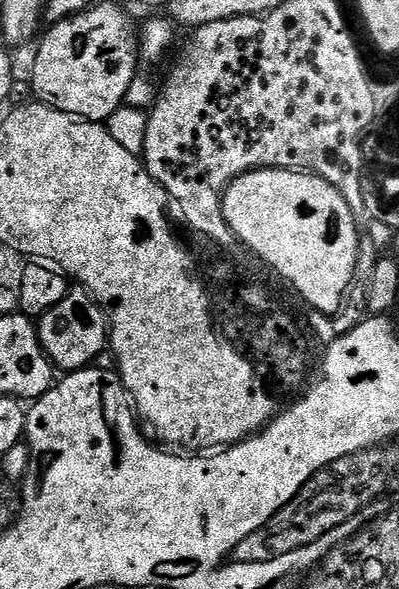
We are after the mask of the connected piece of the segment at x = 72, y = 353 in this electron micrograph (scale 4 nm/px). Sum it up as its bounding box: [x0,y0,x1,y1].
[37,290,109,373]

